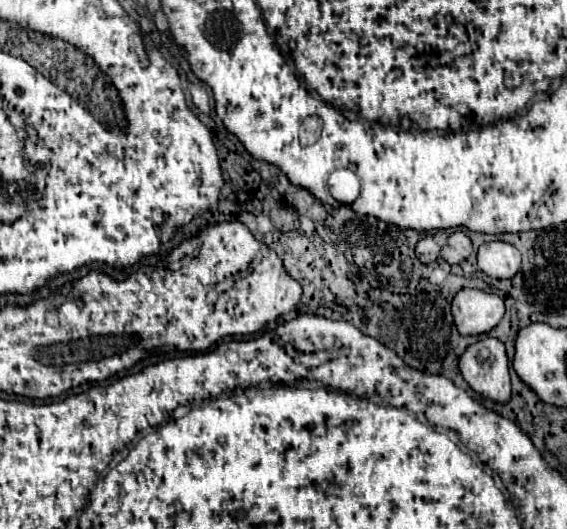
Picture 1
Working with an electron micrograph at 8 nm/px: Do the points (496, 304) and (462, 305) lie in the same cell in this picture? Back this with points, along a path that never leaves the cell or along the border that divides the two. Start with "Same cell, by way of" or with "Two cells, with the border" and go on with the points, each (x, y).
Same cell, by way of (479, 303)

